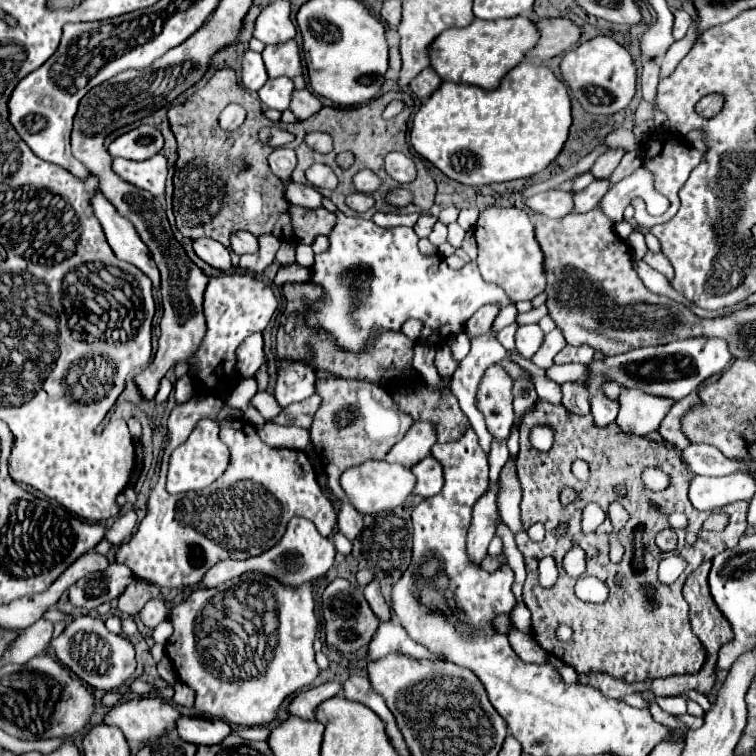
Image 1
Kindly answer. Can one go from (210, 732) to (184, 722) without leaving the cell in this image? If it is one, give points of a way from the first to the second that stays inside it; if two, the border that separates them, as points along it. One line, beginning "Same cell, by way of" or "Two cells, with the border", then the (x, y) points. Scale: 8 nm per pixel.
Same cell, by way of (197, 734)

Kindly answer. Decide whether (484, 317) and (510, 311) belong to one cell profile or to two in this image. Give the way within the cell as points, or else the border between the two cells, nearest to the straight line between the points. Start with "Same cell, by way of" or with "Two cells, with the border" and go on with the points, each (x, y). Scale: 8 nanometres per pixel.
Two cells, with the border (492, 330), (494, 321), (500, 314), (501, 308)

